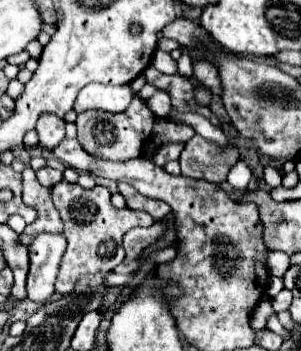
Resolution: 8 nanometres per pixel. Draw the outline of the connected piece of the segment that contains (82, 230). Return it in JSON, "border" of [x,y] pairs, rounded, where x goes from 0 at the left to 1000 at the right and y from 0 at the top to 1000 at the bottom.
{"border":[[[203,513],[169,536],[169,558],[216,638],[216,678],[223,678],[223,712],[209,724],[203,769],[183,803],[183,826],[196,838],[236,838],[269,786],[296,781],[349,786],[355,775],[369,775],[415,735],[415,712],[402,695],[409,667],[449,644],[502,644],[515,632],[488,604],[382,598],[382,587],[369,581],[362,536],[336,524],[309,530],[302,541],[282,541],[262,524]]]}

